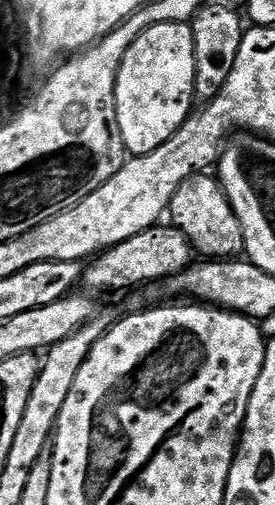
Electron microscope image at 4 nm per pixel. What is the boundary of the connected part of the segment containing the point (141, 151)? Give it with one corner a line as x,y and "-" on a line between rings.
156,23
128,47
116,75
116,123
120,123
120,139
124,139
130,157
148,155
156,147
164,147
180,131
196,105
195,79
196,47
189,24

